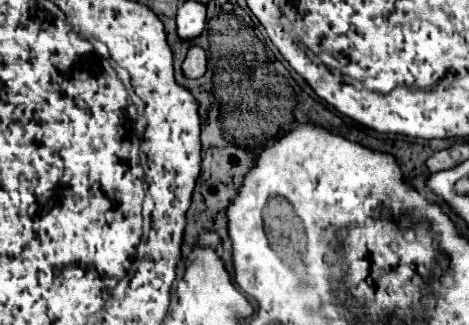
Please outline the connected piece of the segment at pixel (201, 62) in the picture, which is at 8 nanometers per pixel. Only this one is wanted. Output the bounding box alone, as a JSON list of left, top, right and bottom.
[182,46,208,78]

